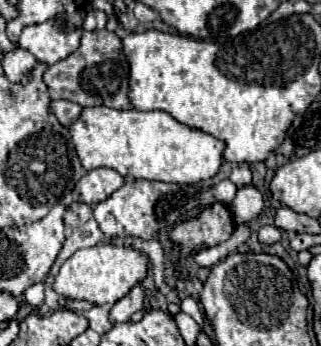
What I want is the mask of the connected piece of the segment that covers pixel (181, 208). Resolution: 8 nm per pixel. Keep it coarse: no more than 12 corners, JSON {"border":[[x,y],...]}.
{"border":[[127,179],[93,209],[109,237],[153,239],[215,203],[235,183],[197,185]]}

